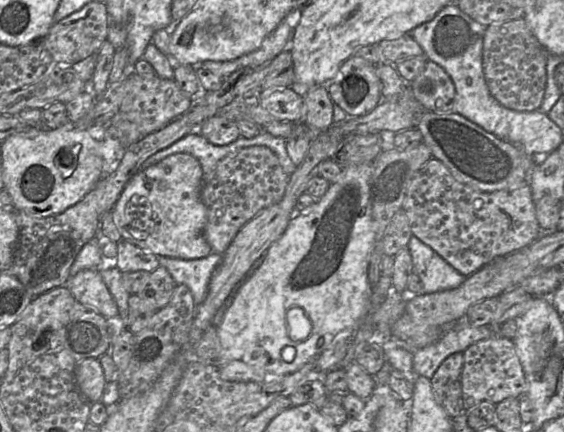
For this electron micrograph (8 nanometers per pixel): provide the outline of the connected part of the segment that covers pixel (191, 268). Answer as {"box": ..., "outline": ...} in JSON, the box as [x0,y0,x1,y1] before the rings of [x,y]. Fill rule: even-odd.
{"box":[157,251,222,305],"outline":[[[212,251],[199,259],[185,260],[174,257],[157,256],[159,265],[168,270],[176,284],[184,284],[193,294],[196,305],[206,298],[210,279],[221,262],[222,254]]]}

